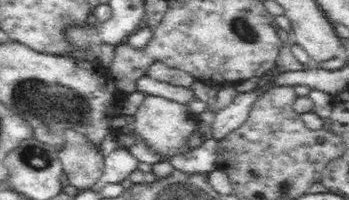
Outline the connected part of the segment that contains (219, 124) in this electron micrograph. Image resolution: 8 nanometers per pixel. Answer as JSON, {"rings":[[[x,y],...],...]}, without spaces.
{"rings":[[[261,91],[240,92],[228,106],[216,110],[215,120],[210,124],[214,139],[226,137],[246,121],[248,111],[256,101],[258,92]]]}

